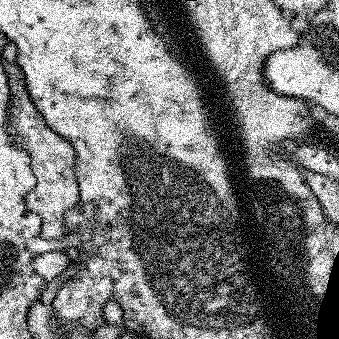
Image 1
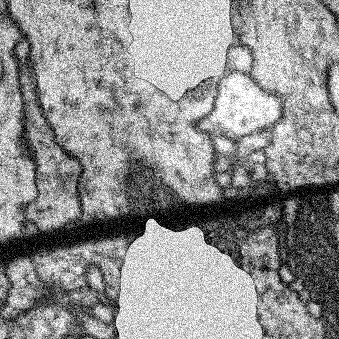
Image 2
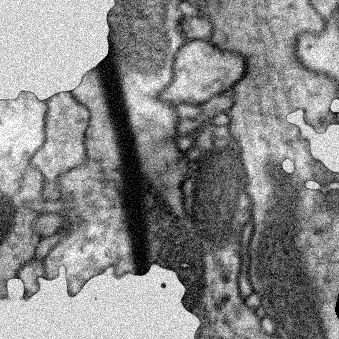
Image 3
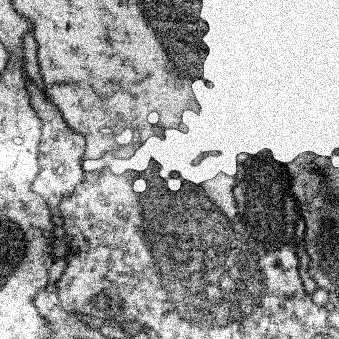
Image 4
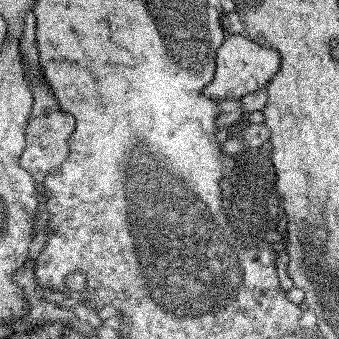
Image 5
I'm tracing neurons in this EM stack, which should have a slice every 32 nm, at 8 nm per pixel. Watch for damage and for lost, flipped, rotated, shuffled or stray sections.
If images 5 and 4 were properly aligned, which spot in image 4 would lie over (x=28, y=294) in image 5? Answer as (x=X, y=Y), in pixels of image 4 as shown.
(x=53, y=318)

